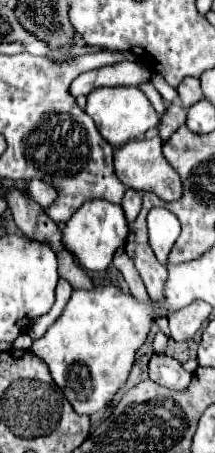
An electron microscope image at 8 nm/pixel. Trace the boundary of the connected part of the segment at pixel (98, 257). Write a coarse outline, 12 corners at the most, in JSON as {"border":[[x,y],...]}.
{"border":[[85,202],[63,244],[85,270],[105,270],[127,242],[119,204]]}

